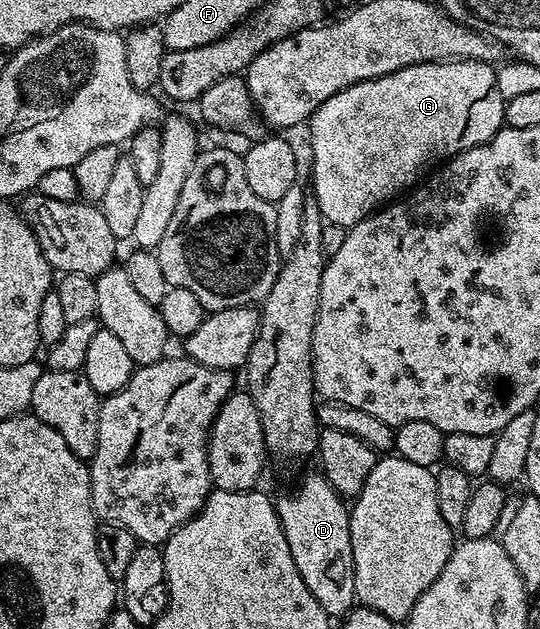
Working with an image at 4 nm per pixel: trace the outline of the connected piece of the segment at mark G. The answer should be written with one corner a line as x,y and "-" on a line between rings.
436,60
430,64
407,66
403,70
395,70
386,76
353,84
339,94
327,98
327,102
320,104
307,121
309,152
313,155
313,192
311,188
311,196
317,201
322,221
326,224
338,224
347,230
351,229
360,220
367,219
382,206
388,205
394,198
400,197
410,186
416,185
418,183
417,175
420,174
421,168
427,167
428,164
436,165
438,162
448,160
451,156
458,156
468,148
485,144
505,124
505,102
499,94
497,68
494,65
483,63
482,60

